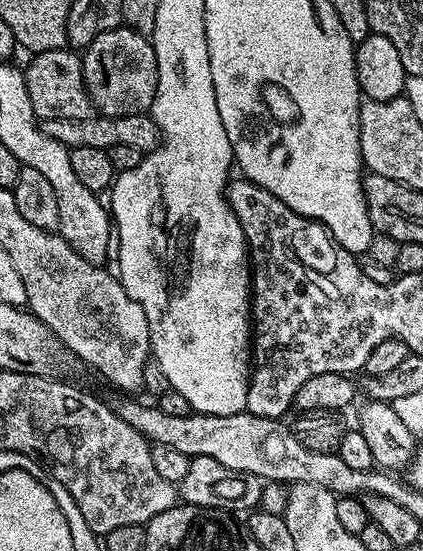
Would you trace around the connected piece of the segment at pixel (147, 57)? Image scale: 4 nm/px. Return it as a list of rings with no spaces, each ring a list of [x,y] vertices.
[[[124,24],[111,32],[103,32],[103,36],[95,36],[95,40],[84,47],[81,67],[85,87],[98,115],[114,118],[152,111],[157,87],[157,61],[155,48],[146,35]]]

